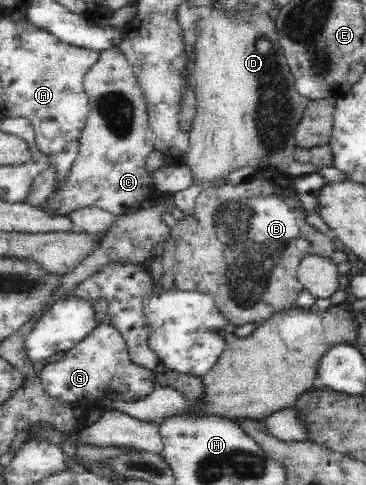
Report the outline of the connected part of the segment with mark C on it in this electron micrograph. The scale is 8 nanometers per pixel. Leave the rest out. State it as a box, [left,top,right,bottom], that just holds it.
[44,47,155,216]

